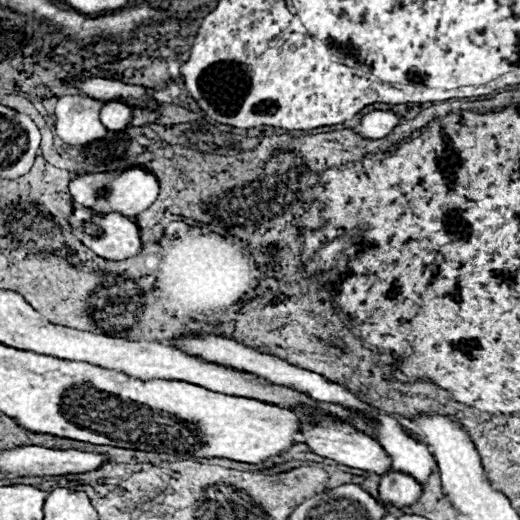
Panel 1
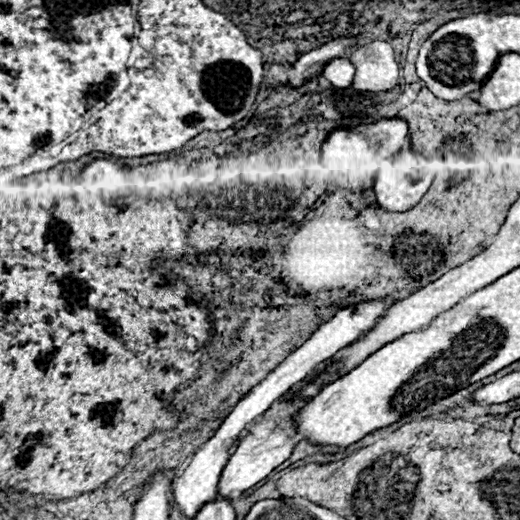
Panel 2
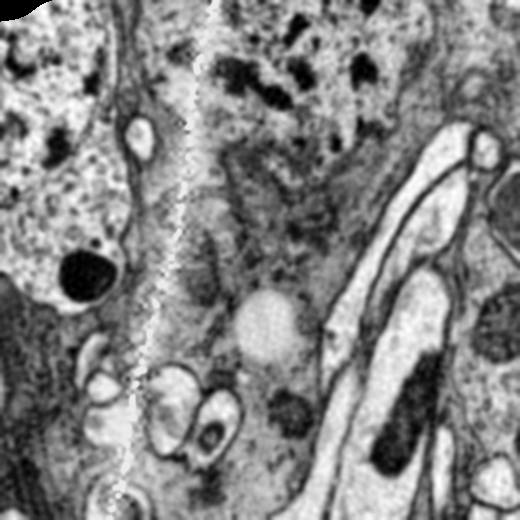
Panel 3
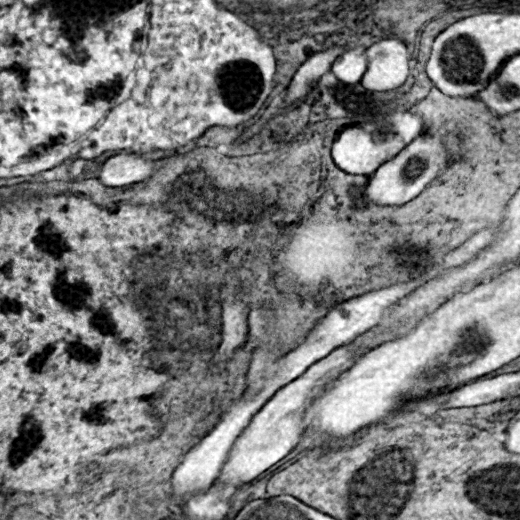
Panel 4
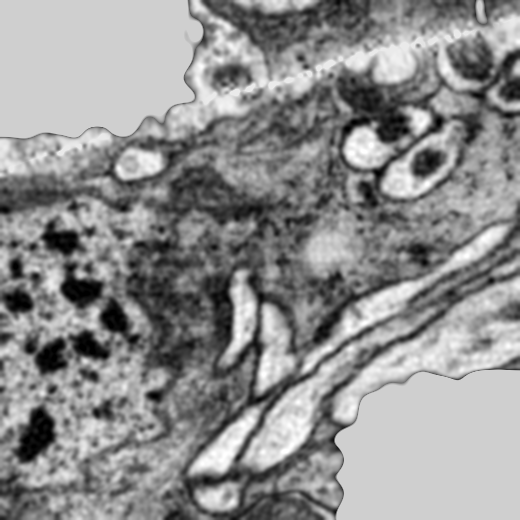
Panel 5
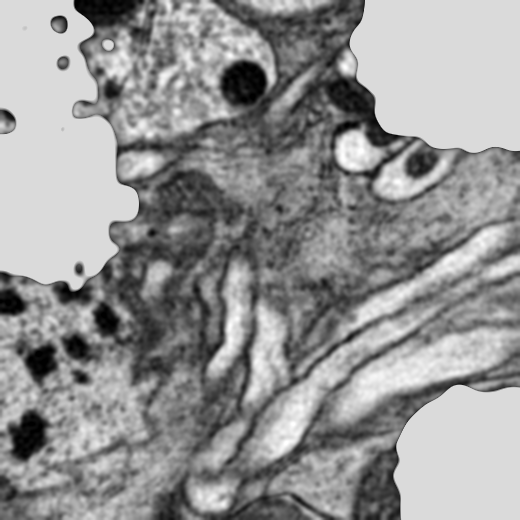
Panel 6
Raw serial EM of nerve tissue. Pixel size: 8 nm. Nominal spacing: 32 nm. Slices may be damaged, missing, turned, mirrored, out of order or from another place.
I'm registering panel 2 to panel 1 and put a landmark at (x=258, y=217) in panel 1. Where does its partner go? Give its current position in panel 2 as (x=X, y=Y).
(x=255, y=219)

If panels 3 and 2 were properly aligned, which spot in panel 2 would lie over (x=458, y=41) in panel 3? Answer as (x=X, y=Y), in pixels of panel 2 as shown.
(x=102, y=513)

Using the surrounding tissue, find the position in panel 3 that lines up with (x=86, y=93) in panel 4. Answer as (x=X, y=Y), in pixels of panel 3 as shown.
(x=55, y=127)

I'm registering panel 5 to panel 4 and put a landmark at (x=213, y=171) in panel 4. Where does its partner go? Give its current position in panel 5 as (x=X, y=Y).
(x=222, y=168)

